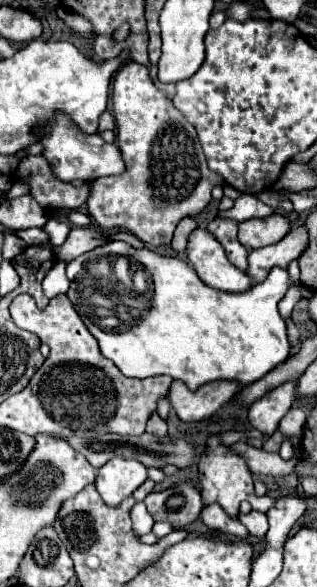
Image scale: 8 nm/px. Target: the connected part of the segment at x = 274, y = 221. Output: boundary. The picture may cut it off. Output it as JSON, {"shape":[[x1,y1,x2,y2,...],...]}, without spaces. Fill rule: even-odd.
{"shape":[[273,213,263,219,241,221,237,237,245,249,259,249,281,241,287,231,289,231,289,219,281,213]]}

